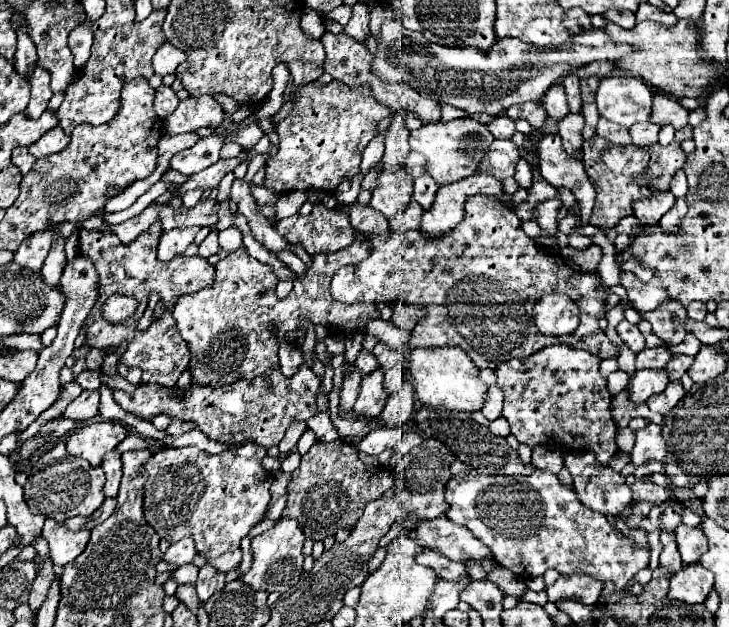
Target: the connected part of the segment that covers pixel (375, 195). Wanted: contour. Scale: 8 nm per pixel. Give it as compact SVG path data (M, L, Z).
M382 172L378 188L372 192L370 206L382 212L388 220L392 220L392 216L398 216L408 206L410 198L412 198L412 178L408 174L406 178L402 178L400 174Z

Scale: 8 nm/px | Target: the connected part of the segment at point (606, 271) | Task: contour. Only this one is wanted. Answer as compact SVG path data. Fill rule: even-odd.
M604 255L598 264L597 270L607 286L620 284L620 271L614 255Z

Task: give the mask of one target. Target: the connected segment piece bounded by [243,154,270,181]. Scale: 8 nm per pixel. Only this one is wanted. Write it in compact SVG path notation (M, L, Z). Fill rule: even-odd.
M260 154L260 155L254 156L254 157L255 158L252 158L250 160L251 162L249 163L247 173L246 173L245 177L243 178L245 181L252 181L256 172L260 168L265 166L265 164L270 156L269 156L269 154Z

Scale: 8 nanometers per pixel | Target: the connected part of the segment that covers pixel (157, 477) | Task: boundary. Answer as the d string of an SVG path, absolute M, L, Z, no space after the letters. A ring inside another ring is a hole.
M254 442L242 444L234 450L226 450L216 456L196 450L192 446L164 448L162 452L154 454L146 464L148 472L146 494L144 494L146 522L158 532L160 538L168 538L170 542L192 536L198 554L204 556L208 564L212 564L218 572L234 570L242 562L240 540L250 532L252 526L256 526L264 518L270 502L270 484L274 476L262 468L264 456L266 450Z

